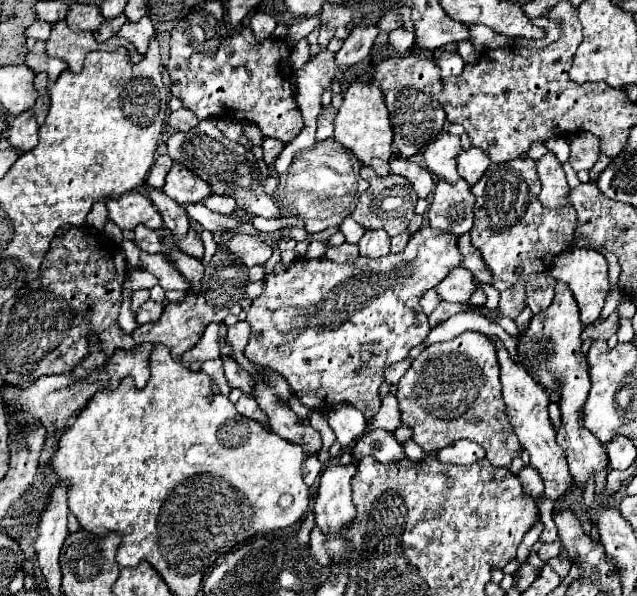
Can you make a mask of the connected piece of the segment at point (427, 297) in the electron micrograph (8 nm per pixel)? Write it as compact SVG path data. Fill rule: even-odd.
M432 289L432 291L426 291L426 293L424 293L424 297L422 297L422 301L420 301L420 307L424 309L426 315L430 315L430 313L438 307L438 303L440 303L440 297L438 297L438 293Z

